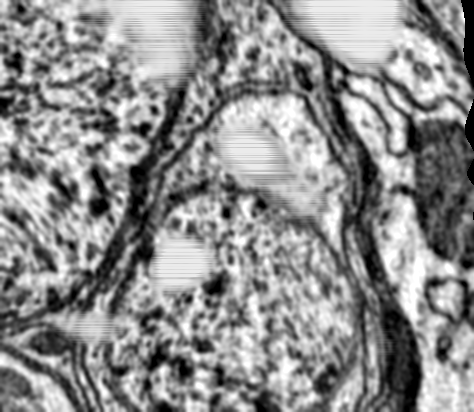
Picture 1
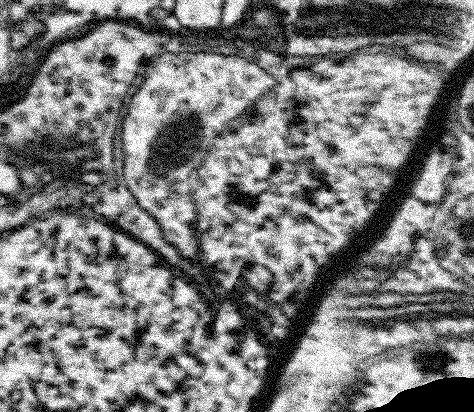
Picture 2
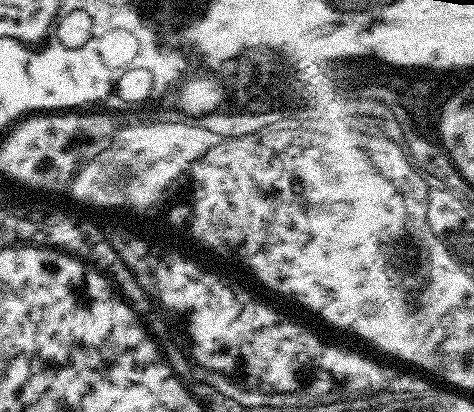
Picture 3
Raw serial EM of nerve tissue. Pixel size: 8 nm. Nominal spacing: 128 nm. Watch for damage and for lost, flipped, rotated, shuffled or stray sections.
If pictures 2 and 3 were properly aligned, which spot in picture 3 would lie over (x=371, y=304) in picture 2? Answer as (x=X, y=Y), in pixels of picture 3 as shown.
(x=364, y=399)

